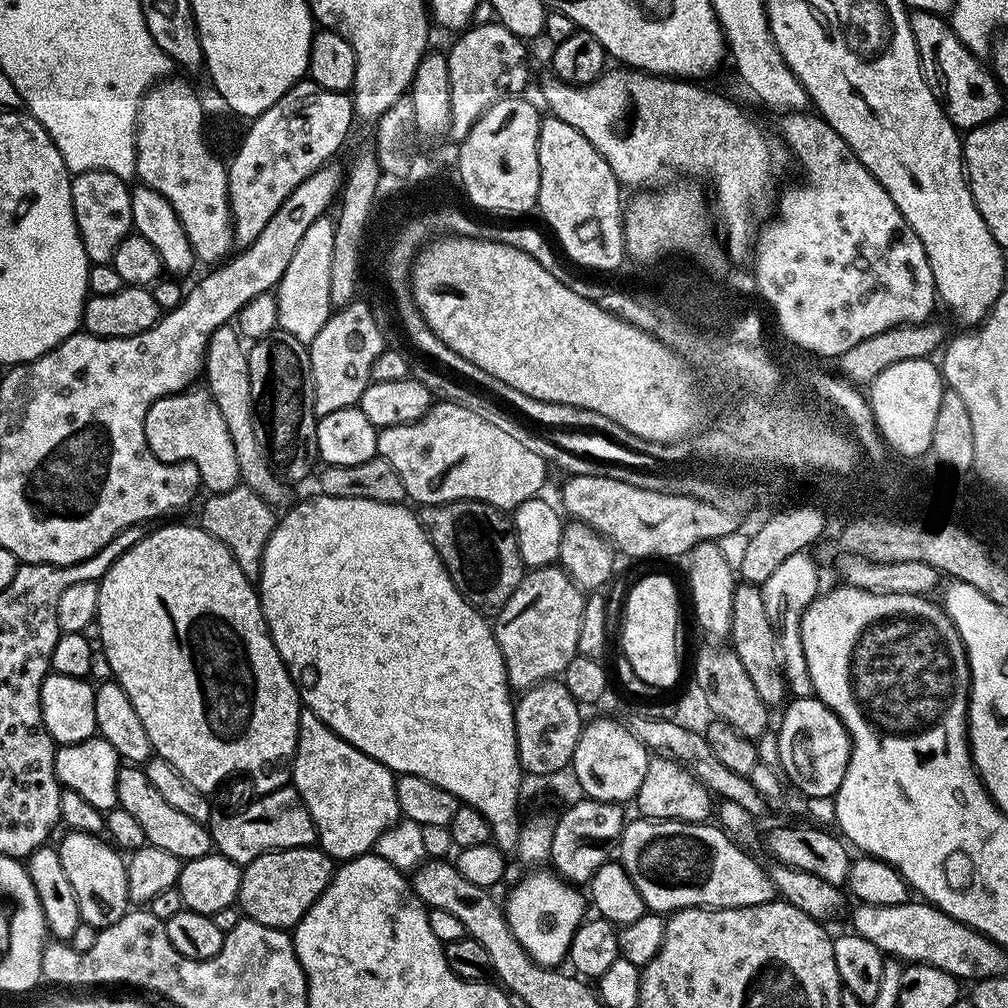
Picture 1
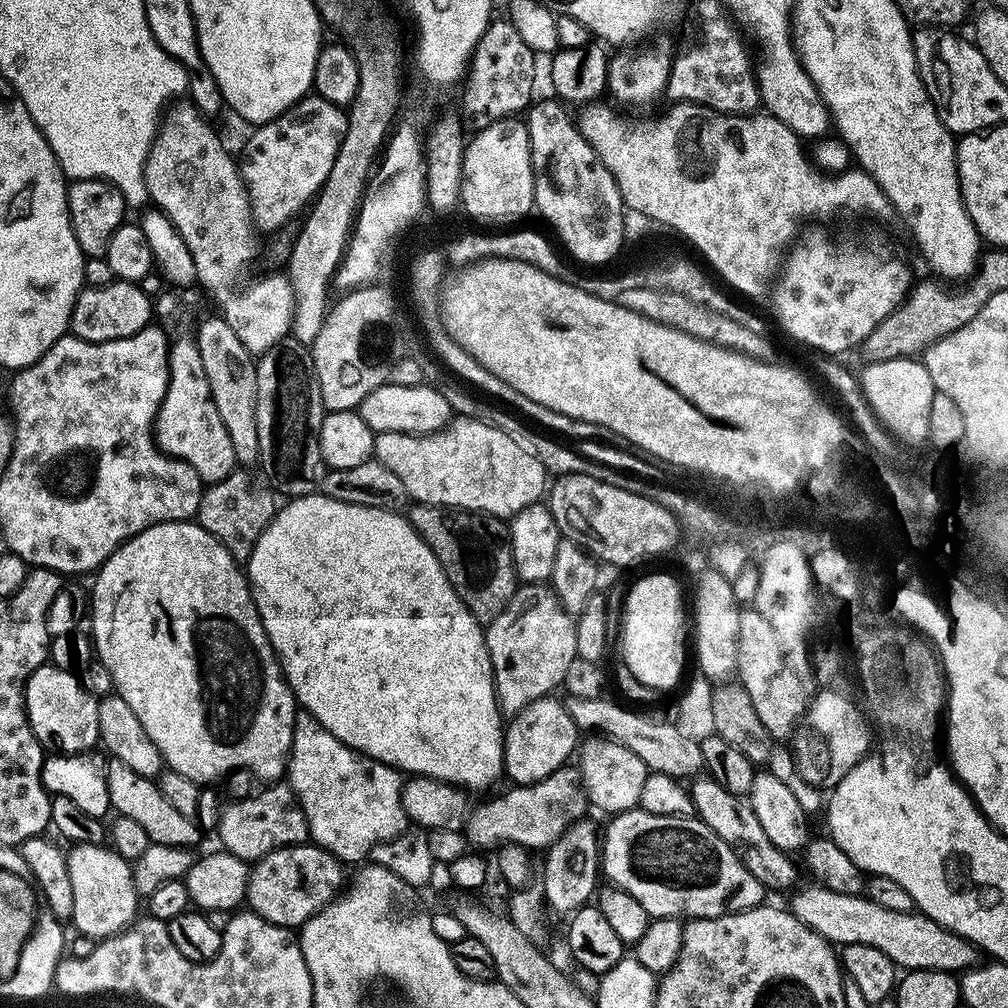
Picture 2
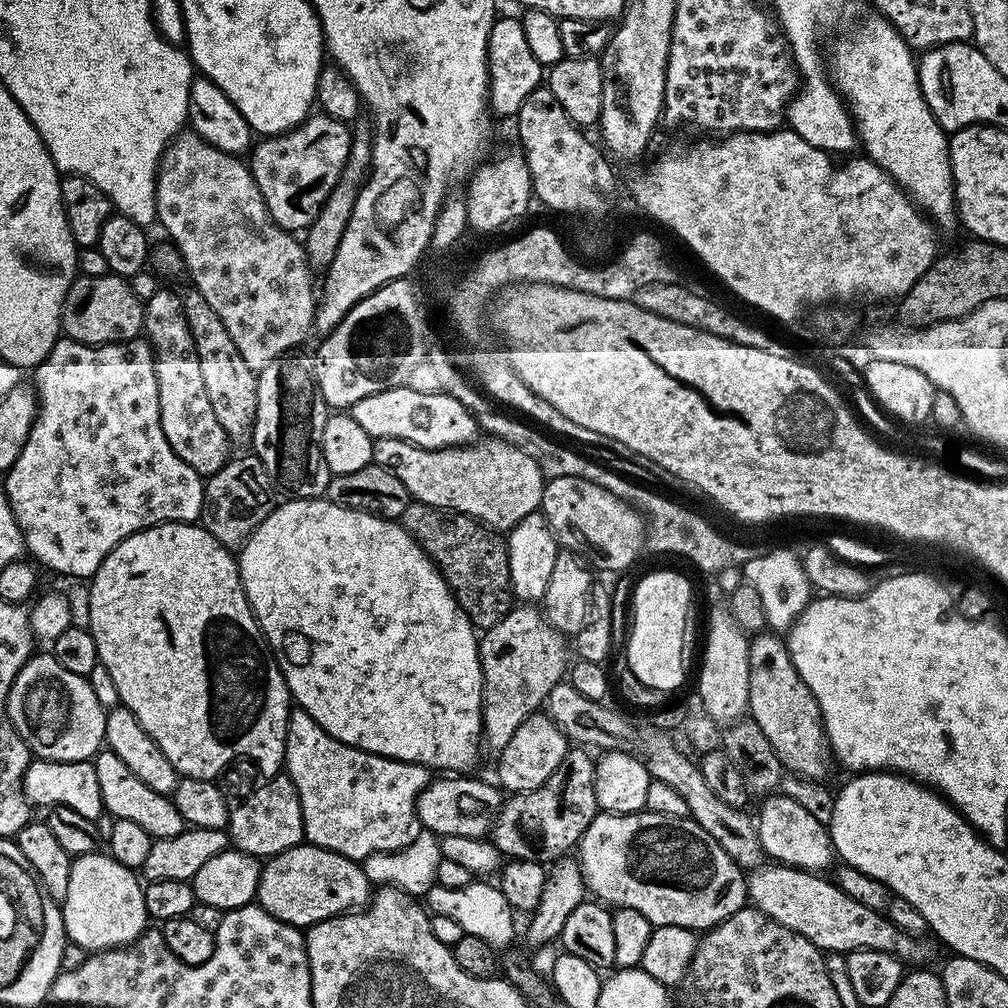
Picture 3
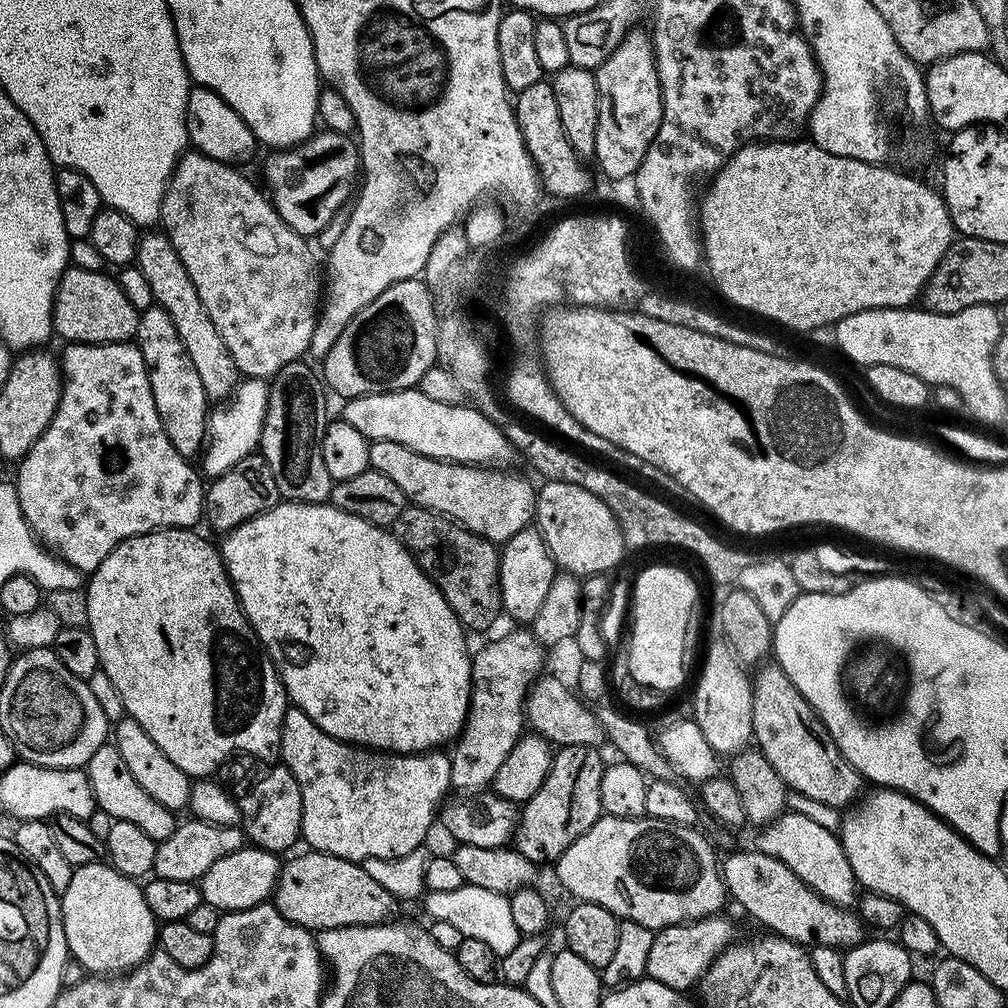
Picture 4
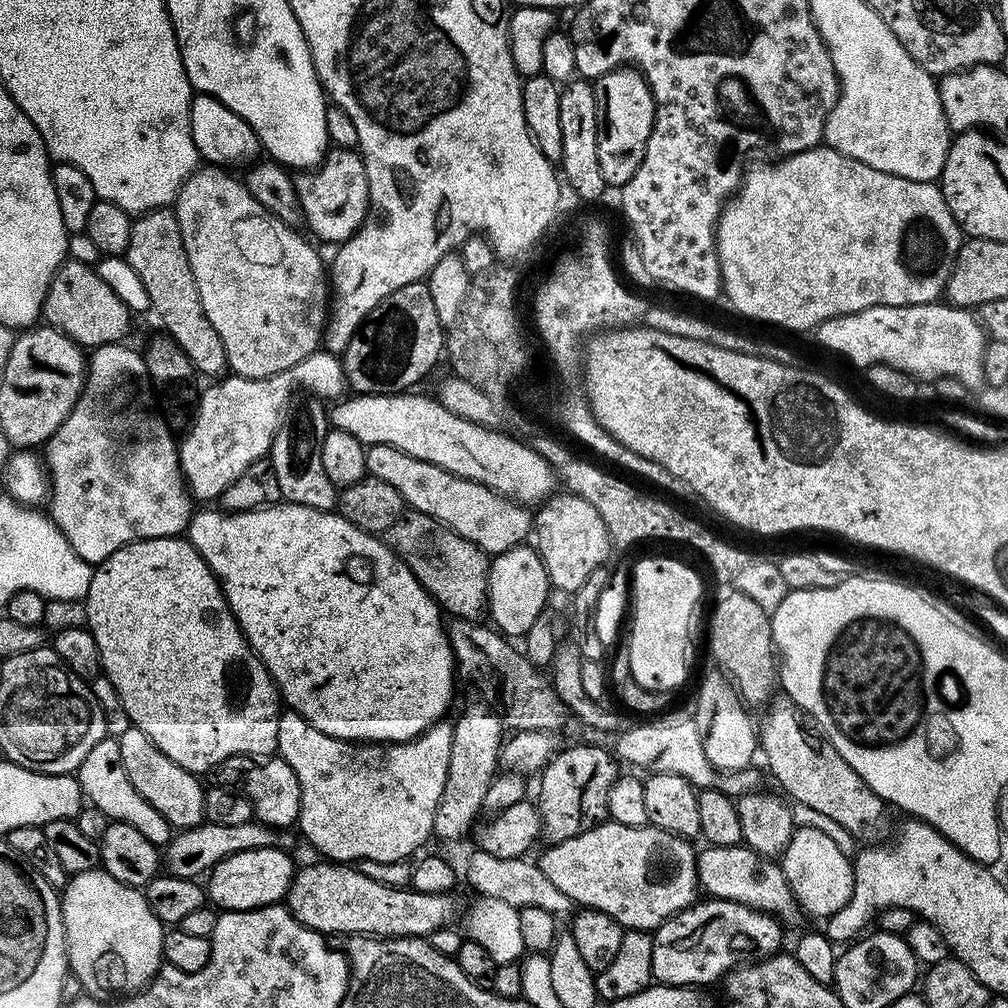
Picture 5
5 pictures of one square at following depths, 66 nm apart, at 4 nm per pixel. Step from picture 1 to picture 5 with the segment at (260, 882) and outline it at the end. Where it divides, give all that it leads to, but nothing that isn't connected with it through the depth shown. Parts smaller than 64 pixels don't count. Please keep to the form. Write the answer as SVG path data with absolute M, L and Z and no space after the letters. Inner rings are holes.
M323 862L301 867L288 888L286 907L298 922L329 937L378 936L396 939L426 938L434 930L449 927L456 916L454 896L422 894L407 887L375 881L348 862Z

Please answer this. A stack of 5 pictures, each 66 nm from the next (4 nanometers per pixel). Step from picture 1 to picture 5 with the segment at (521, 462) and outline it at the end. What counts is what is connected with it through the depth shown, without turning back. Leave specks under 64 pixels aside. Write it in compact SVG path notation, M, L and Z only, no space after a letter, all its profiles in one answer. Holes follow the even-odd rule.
M369 444L365 447L364 453L366 454L367 475L378 478L382 482L390 482L390 486L394 486L394 490L398 490L398 494L402 494L405 505L411 511L430 514L434 519L442 521L447 528L453 528L458 534L462 534L462 538L474 542L474 546L478 546L484 552L489 554L505 552L518 547L519 544L523 544L529 539L534 519L533 513L527 507L490 491L485 484L455 476L452 472L442 470L442 466L422 462L422 458L414 458L394 446Z

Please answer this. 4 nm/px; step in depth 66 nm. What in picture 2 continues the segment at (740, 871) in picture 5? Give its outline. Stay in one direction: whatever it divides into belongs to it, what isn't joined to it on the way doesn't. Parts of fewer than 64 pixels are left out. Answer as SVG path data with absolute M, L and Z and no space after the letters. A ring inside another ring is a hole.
M823 886L815 887L802 889L793 898L790 911L802 923L810 926L810 930L817 932L833 946L874 946L874 950L882 950L886 958L893 960L897 969L913 972L938 970L960 974L977 963L978 949L969 940L964 940L958 934L938 926L938 922L934 922L918 910L886 910L886 906L878 906L878 902L869 900L864 894L851 896L838 894Z

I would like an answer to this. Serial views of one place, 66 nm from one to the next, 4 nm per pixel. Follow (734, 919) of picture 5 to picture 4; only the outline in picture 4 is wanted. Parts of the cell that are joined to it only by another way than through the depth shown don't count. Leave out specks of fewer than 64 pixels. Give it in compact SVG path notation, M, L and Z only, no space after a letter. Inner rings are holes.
M724 914L704 916L701 920L690 920L687 924L671 924L669 928L659 929L653 935L650 946L651 979L662 982L678 992L687 993L688 987L699 985L704 972L722 950L733 943L732 924Z

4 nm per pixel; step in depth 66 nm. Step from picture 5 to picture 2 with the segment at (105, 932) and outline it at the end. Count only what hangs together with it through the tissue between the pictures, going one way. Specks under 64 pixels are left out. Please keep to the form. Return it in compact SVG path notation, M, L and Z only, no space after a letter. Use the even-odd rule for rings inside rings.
M78 844L71 851L67 853L70 883L74 886L71 927L76 927L79 935L93 938L113 936L128 927L138 916L133 865L108 846Z

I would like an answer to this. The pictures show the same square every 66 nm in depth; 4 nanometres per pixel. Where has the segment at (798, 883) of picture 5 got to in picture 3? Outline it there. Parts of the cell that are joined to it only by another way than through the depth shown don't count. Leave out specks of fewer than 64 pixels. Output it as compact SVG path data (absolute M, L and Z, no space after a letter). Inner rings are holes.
M781 792L765 797L756 822L760 845L765 855L787 867L803 868L805 871L822 872L833 863L834 849L825 823L813 818L806 808Z

